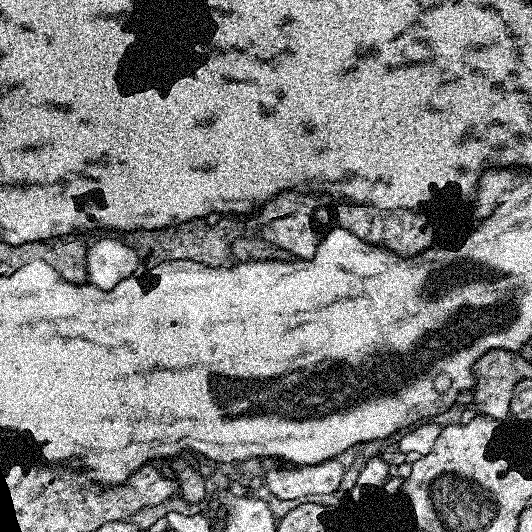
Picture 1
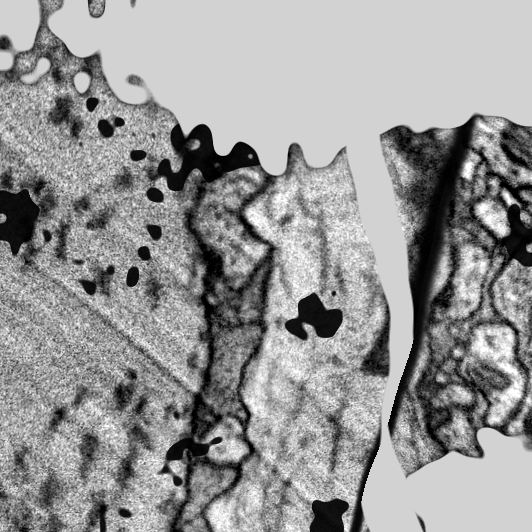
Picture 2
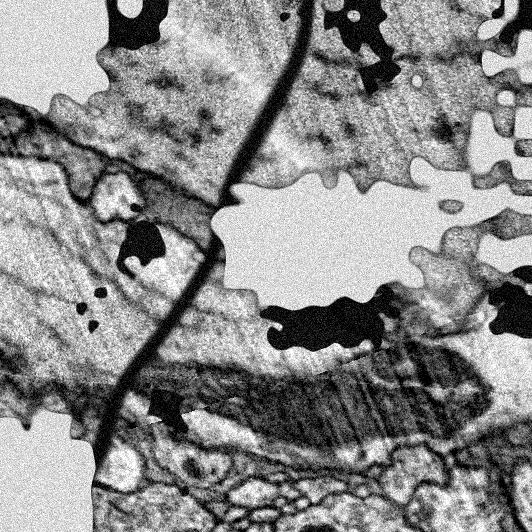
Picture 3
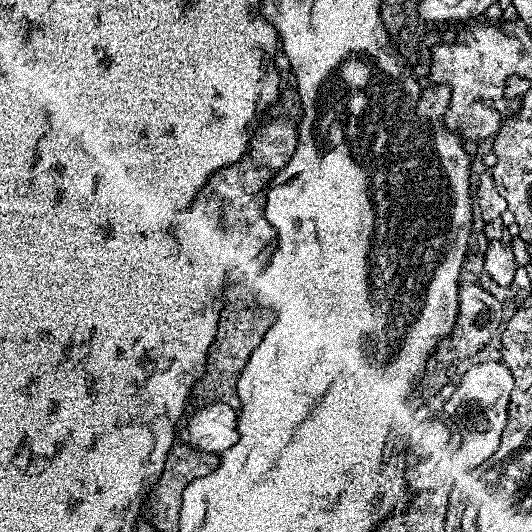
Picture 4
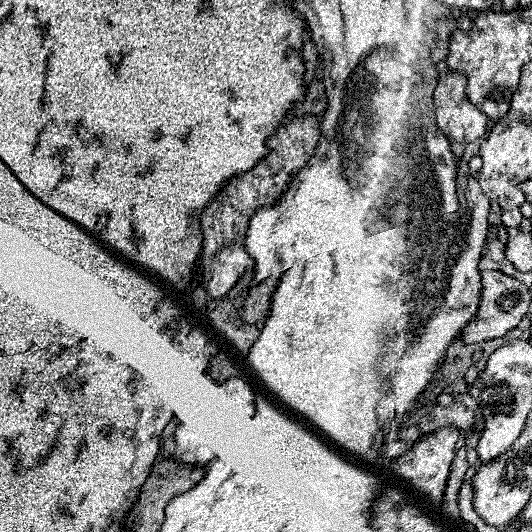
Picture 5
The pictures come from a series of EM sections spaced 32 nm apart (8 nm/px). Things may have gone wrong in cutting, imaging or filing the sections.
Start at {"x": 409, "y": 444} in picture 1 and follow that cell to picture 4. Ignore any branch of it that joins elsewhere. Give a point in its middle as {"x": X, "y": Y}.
{"x": 494, "y": 206}

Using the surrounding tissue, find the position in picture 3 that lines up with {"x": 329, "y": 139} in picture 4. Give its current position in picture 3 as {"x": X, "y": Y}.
{"x": 401, "y": 360}

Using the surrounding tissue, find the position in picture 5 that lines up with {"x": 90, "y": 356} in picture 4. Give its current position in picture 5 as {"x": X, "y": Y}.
{"x": 79, "y": 362}

